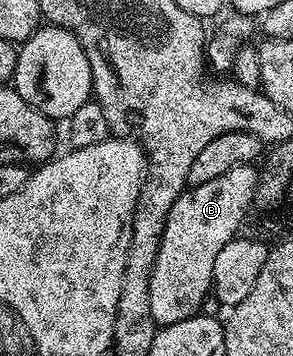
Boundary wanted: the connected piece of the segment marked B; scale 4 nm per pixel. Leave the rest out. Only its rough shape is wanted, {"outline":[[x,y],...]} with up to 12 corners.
{"outline":[[254,164],[172,202],[152,318],[199,315],[220,250],[254,208]]}

